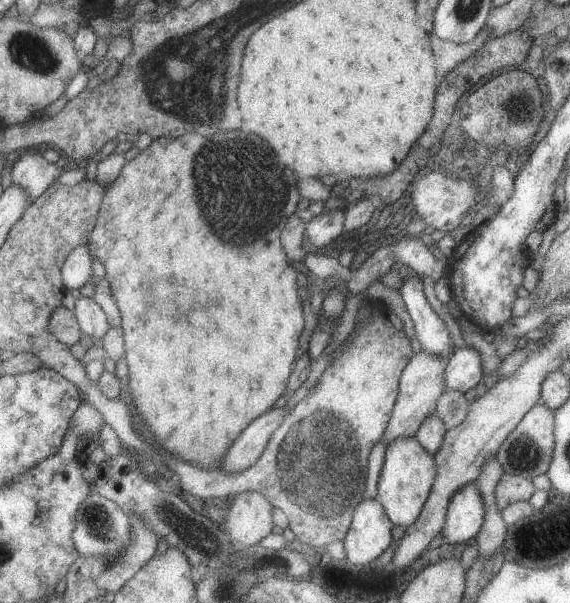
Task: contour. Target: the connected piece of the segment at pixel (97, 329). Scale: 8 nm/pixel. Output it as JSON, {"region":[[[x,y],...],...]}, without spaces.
{"region":[[[92,297],[76,300],[74,312],[82,333],[93,340],[102,339],[110,328],[104,310]]]}

